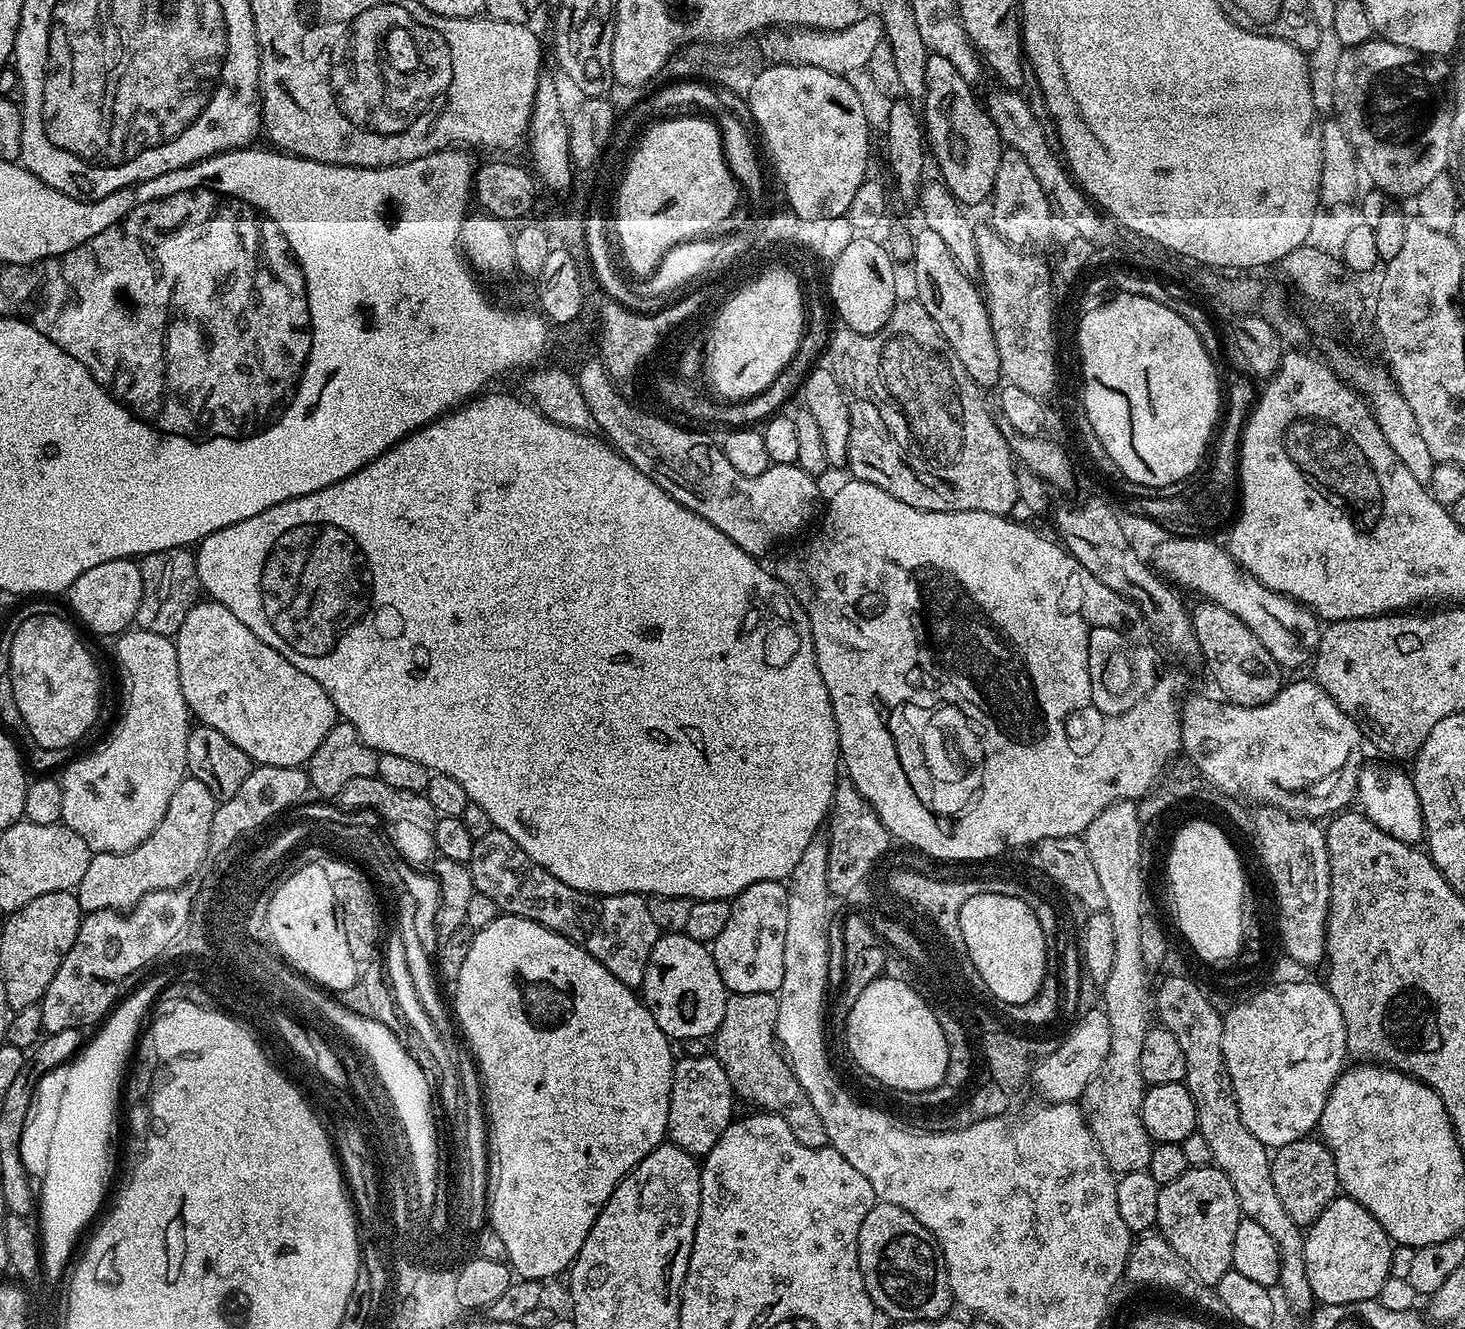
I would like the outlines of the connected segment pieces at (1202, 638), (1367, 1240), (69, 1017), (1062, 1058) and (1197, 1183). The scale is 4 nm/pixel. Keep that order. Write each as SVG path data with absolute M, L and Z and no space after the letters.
M1200 602L1197 608L1193 607L1190 615L1194 626L1194 634L1200 643L1203 667L1208 667L1209 674L1216 679L1216 688L1221 692L1219 695L1227 703L1244 707L1262 706L1273 700L1280 693L1282 669L1276 663L1276 659L1268 653L1266 646L1262 646L1262 642L1258 642L1258 638L1250 630L1250 626L1246 626L1238 617L1230 614L1228 610L1222 610L1222 606L1207 602Z
M1337 1195L1307 1229L1304 1238L1306 1278L1310 1278L1313 1297L1320 1304L1349 1304L1377 1299L1382 1282L1386 1282L1389 1276L1393 1247L1393 1241L1389 1240L1386 1230L1382 1230L1370 1210L1349 1196Z
M151 892L142 897L135 907L124 911L107 908L87 913L81 919L74 946L70 946L70 950L64 955L64 961L58 966L50 986L46 986L44 996L38 1001L45 1033L51 1034L71 1028L84 1030L87 1029L87 1024L99 1025L117 1003L116 984L122 983L127 976L134 975L139 968L146 967L151 960L163 957L168 952L165 945L180 931L180 925L184 924L184 917L188 915L188 902L188 892L167 895Z
M1103 1007L1092 1008L1075 1021L1074 1027L1063 1037L1052 1054L1038 1065L1034 1081L1040 1087L1043 1099L1050 1104L1079 1101L1086 1086L1100 1073L1110 1050L1110 1022Z
M1189 1166L1182 1178L1160 1185L1155 1227L1188 1267L1190 1275L1200 1283L1214 1286L1232 1271L1234 1234L1241 1218L1234 1186L1230 1186L1230 1178L1226 1178L1224 1171L1218 1167Z

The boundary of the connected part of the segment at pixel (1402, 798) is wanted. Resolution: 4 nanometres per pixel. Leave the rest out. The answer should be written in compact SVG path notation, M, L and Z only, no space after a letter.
M1392 762L1384 763L1388 764L1365 763L1357 771L1355 799L1358 801L1359 811L1368 816L1370 822L1378 826L1378 830L1386 830L1386 834L1407 844L1419 845L1424 838L1424 819L1418 802L1418 790L1414 790L1411 775L1405 769L1404 772L1400 769L1403 767Z

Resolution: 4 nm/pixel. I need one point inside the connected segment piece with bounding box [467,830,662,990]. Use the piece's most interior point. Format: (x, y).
(618, 929)

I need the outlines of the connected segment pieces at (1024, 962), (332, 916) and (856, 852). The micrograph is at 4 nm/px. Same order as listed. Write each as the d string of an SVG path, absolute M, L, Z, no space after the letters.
M974 894L961 910L962 938L982 980L1006 1003L1026 1003L1039 992L1047 973L1046 938L1024 900L1006 894Z
M313 862L290 874L277 887L277 892L269 906L269 930L275 951L303 977L324 990L339 994L354 986L358 969L350 946L346 946L344 929L340 927L340 917L334 902L334 893L330 891L330 881L326 878L323 863Z
M847 778L836 781L836 793L832 796L830 819L826 824L828 842L828 888L833 897L846 898L862 878L869 872L871 862L879 865L884 851L890 845L890 837L886 826L878 818L878 814L858 794L858 790Z

